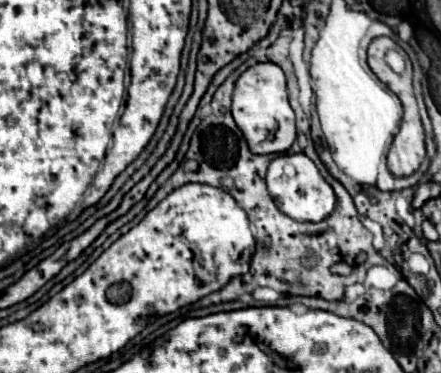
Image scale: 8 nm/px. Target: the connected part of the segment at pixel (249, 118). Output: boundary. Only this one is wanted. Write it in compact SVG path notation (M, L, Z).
M256 63L238 77L232 95L232 117L240 127L240 131L244 133L244 137L250 125L294 123L294 111L288 103L288 93L286 93L286 77L276 63Z

